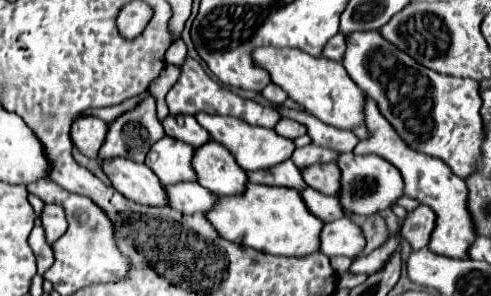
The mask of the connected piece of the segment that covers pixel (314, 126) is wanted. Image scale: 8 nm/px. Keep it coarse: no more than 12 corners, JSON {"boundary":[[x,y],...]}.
{"boundary":[[277,108],[307,126],[311,142],[353,152],[359,138],[351,130],[327,126],[307,112]]}

